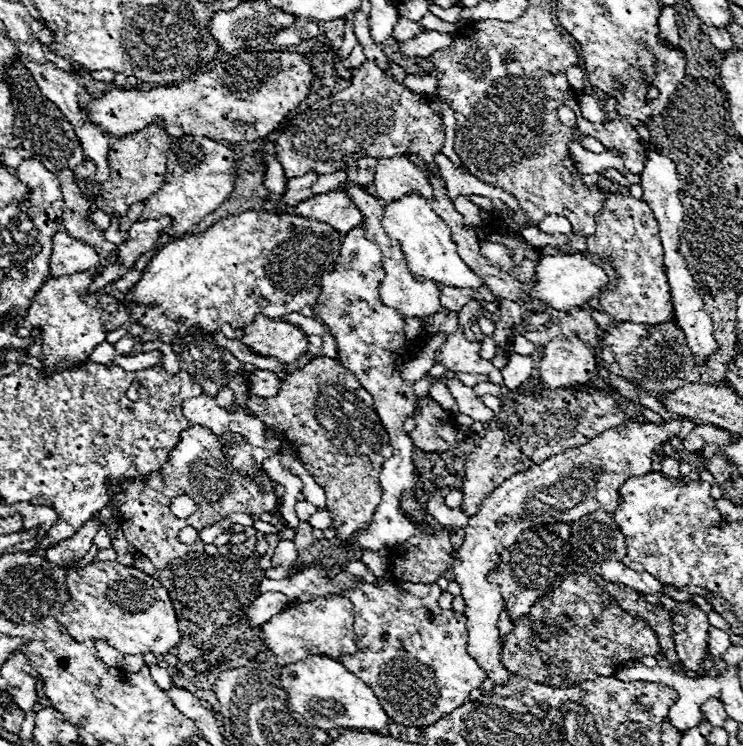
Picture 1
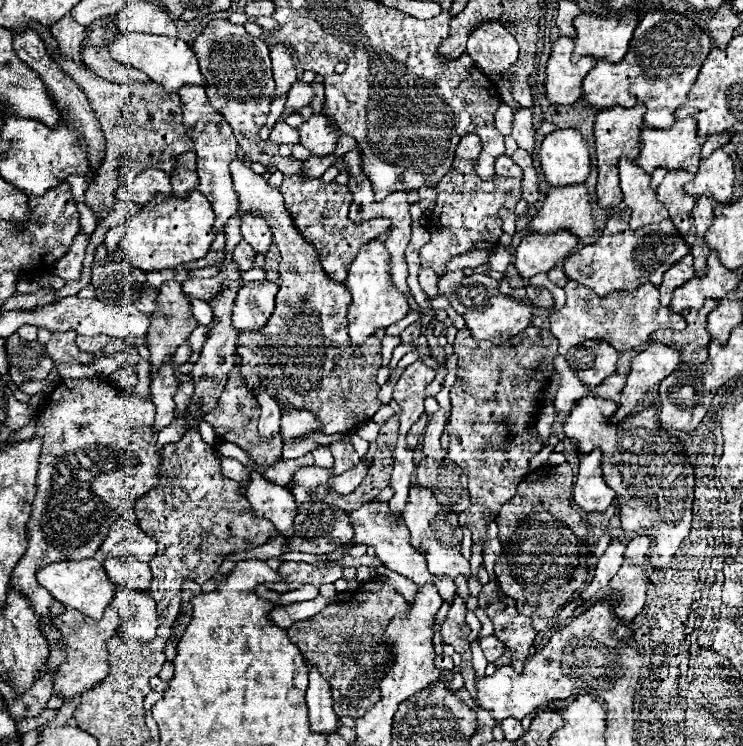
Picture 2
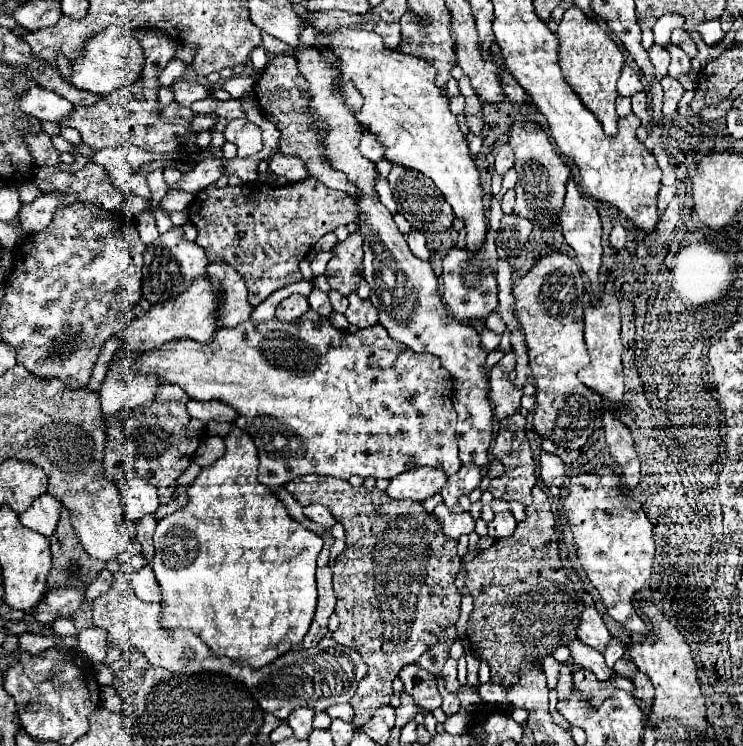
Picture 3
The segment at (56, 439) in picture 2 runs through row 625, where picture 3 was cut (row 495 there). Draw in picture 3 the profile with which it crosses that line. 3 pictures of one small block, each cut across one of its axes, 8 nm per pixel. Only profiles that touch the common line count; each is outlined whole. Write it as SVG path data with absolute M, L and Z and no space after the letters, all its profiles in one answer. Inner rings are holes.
M44 494L44 496L38 496L32 502L32 506L28 510L24 510L18 518L26 528L36 530L36 532L44 534L46 538L50 538L52 532L56 530L56 524L58 524L60 506L62 504L54 496Z

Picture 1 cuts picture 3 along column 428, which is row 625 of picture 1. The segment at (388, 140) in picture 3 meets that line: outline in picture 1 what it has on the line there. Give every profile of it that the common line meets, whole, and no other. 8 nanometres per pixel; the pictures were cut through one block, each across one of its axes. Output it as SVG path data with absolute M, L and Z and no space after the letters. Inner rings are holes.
M96 562L70 572L66 578L66 584L68 584L70 600L66 602L64 612L58 616L58 622L64 624L68 634L76 636L78 642L82 642L84 638L90 638L90 640L104 638L122 654L138 654L138 656L144 656L146 652L154 652L156 656L168 654L180 642L174 604L170 600L168 590L160 584L160 580L132 566L122 566L116 562Z

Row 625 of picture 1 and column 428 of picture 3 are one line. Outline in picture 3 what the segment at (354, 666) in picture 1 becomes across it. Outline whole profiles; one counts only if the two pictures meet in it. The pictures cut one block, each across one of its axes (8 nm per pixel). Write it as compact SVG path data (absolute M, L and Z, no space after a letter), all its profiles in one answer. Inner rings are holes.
M270 320L270 322L242 322L236 328L220 328L214 334L214 340L210 344L200 344L196 340L174 340L168 342L160 348L148 350L140 360L124 360L124 376L130 378L136 372L144 374L156 374L160 380L178 384L184 388L184 392L194 398L194 400L220 400L234 410L240 412L240 416L246 418L248 424L248 434L254 440L258 448L258 458L260 458L260 468L258 468L258 480L266 486L284 486L292 478L302 476L302 474L328 474L336 478L348 480L350 476L358 474L362 478L374 476L374 478L394 478L400 472L404 472L404 462L410 456L414 460L414 466L434 466L448 476L456 474L460 468L460 458L458 458L458 448L456 448L456 438L454 438L454 428L456 428L456 410L452 406L452 376L442 368L440 358L430 356L430 354L416 354L414 350L408 350L408 346L392 340L388 336L388 330L384 326L376 324L364 330L358 330L356 334L348 330L336 328L330 320L308 320L302 324L288 324L280 320Z

